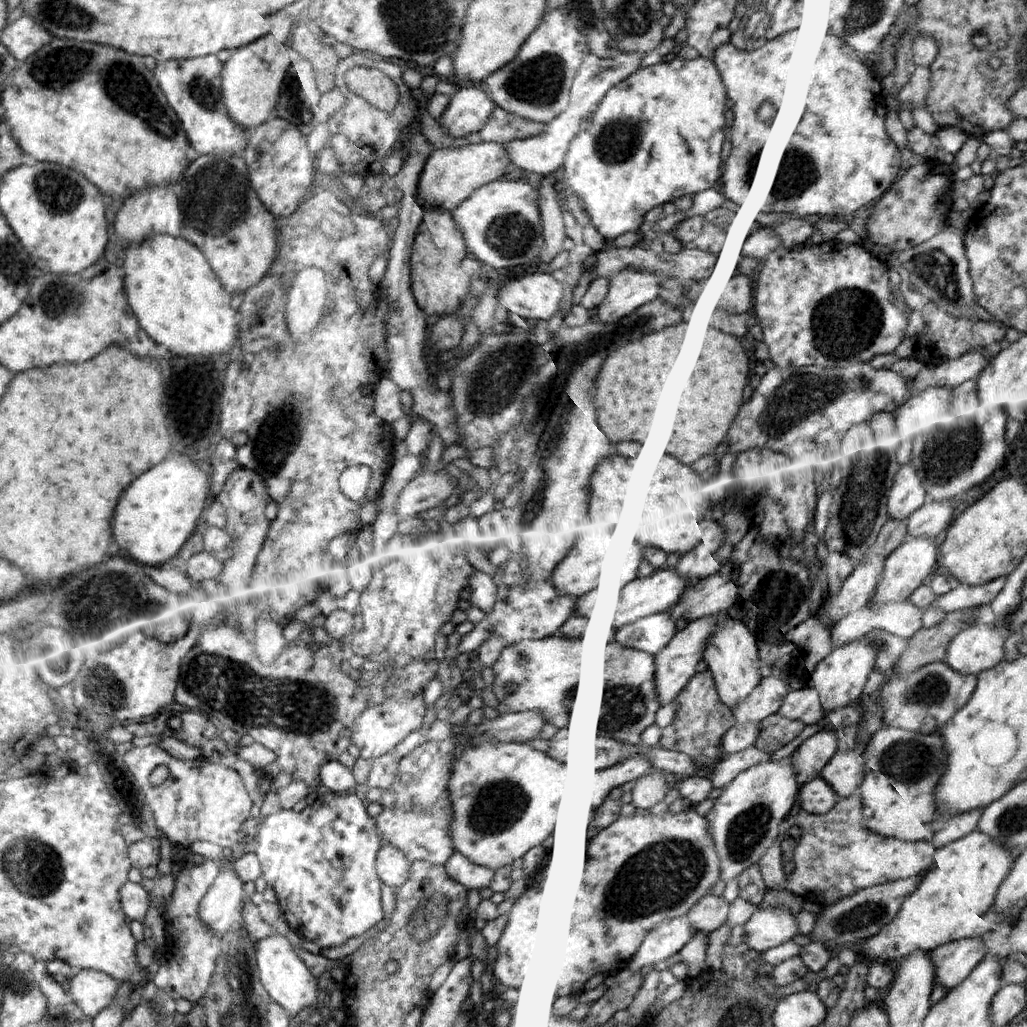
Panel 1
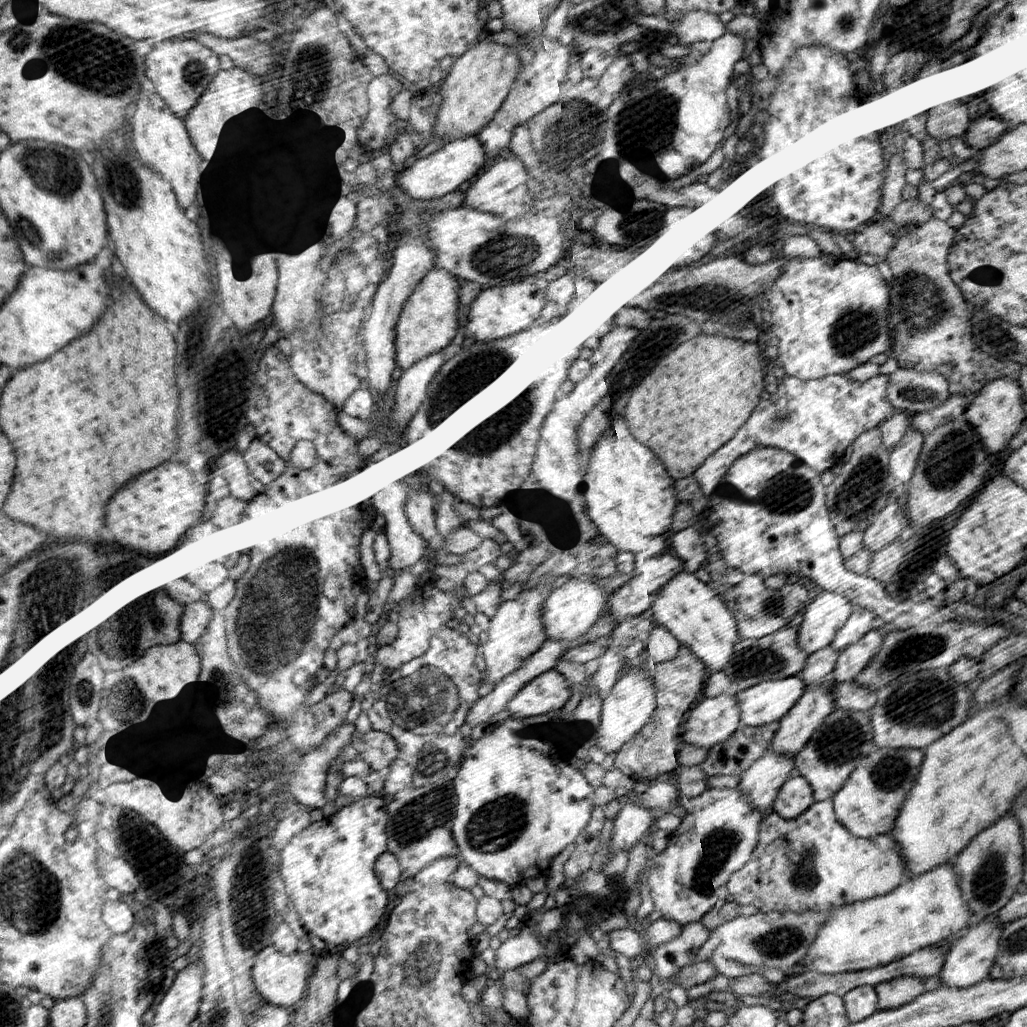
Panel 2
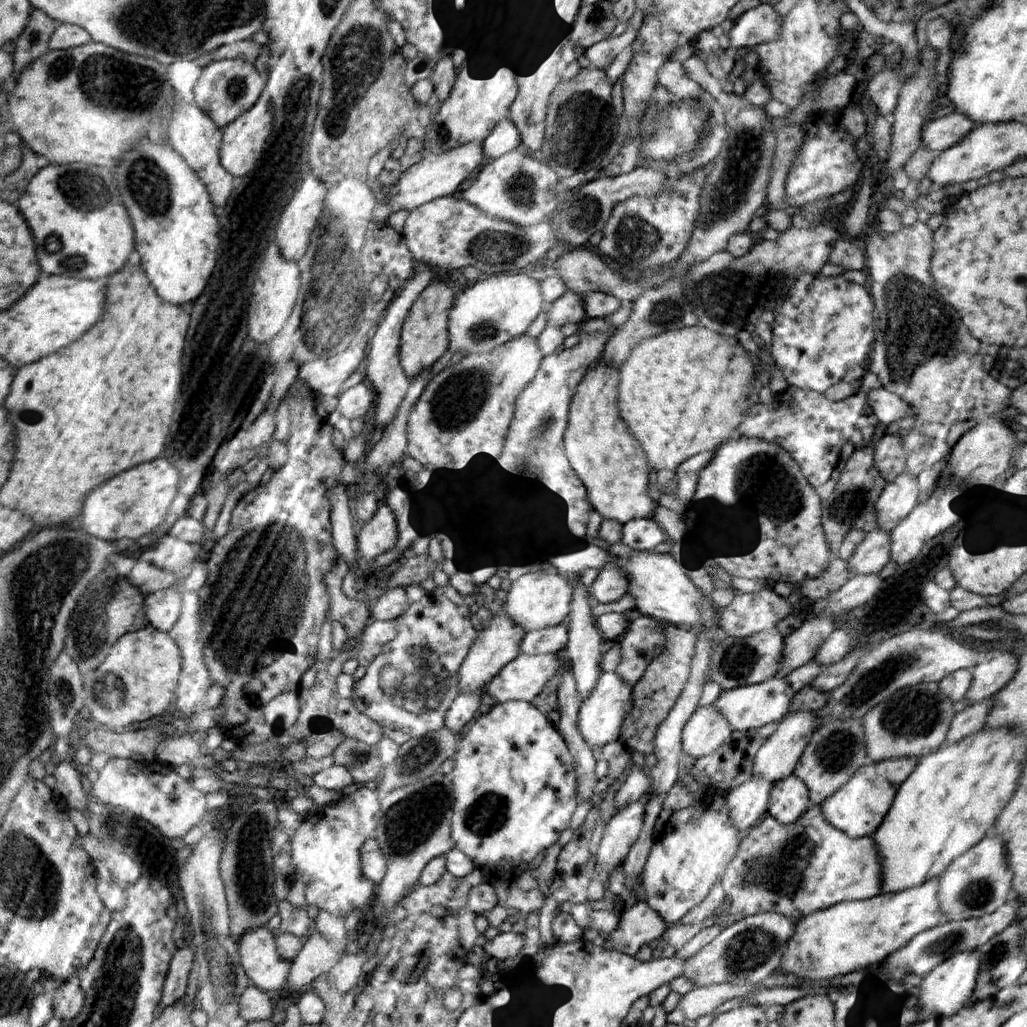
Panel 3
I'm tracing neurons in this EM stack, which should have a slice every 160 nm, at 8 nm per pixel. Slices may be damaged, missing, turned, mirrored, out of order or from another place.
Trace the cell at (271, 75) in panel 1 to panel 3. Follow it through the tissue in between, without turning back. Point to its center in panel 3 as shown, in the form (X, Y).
(243, 141)

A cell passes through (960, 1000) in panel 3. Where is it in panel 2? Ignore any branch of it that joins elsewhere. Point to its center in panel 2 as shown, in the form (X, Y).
(969, 961)

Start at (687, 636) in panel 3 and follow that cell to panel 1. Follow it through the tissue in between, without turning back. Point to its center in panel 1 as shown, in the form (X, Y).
(702, 720)

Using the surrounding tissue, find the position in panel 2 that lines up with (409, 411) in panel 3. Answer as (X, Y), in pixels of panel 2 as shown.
(407, 418)

